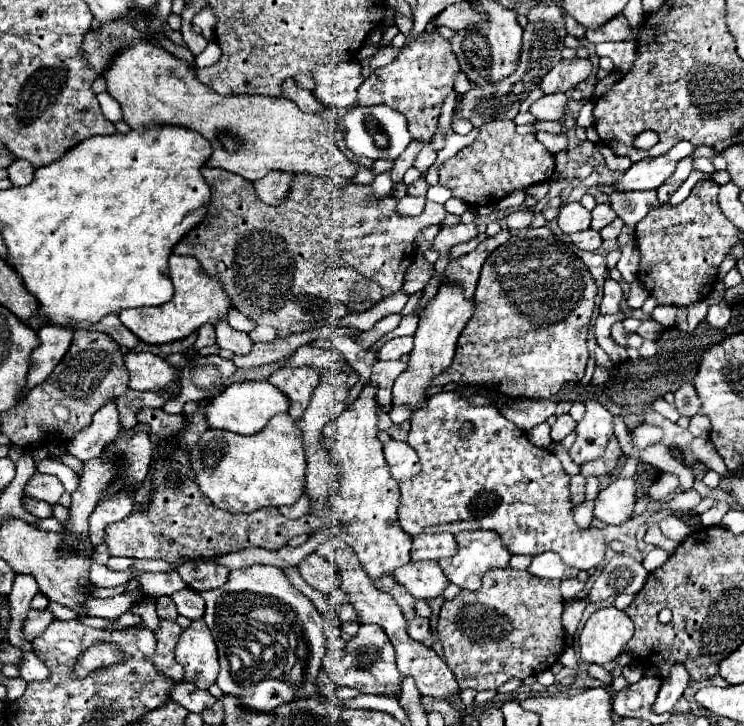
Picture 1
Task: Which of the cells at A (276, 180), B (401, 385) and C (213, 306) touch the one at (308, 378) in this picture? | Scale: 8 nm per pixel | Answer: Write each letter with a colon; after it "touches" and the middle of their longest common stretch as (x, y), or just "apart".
A: apart
B: apart
C: apart

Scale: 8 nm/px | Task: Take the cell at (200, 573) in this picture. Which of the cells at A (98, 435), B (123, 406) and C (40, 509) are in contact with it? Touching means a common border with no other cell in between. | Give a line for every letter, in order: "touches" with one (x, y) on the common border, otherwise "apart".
A: apart
B: apart
C: apart

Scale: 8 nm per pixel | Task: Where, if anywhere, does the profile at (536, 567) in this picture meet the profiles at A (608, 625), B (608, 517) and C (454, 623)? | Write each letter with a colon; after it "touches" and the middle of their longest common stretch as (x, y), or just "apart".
A: apart
B: apart
C: touches (542, 577)

